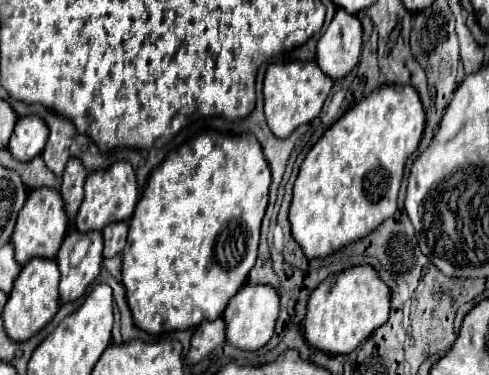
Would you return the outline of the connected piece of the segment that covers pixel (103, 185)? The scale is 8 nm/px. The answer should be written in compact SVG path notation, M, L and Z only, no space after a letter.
M122 160L112 164L110 168L90 172L86 178L84 190L86 190L86 196L84 196L84 202L76 214L76 228L80 232L102 230L104 226L108 226L112 222L128 220L136 208L136 202L138 202L138 184L136 184L134 168L130 166L130 162L122 162Z

